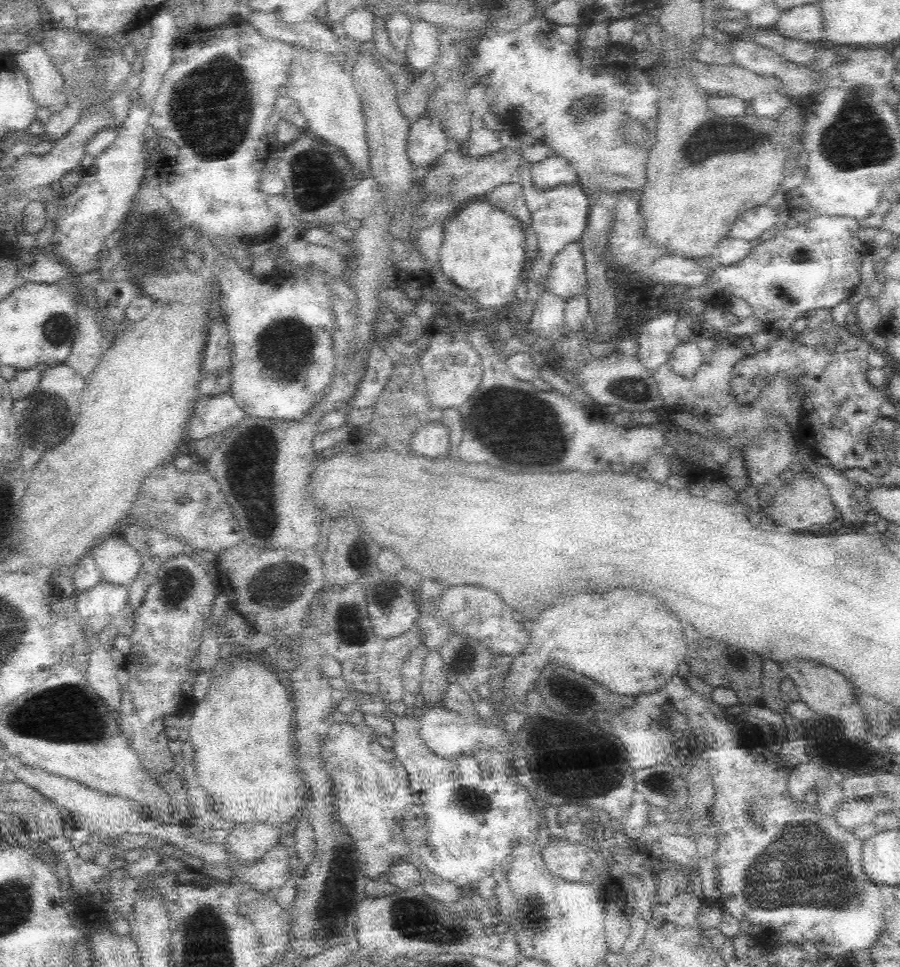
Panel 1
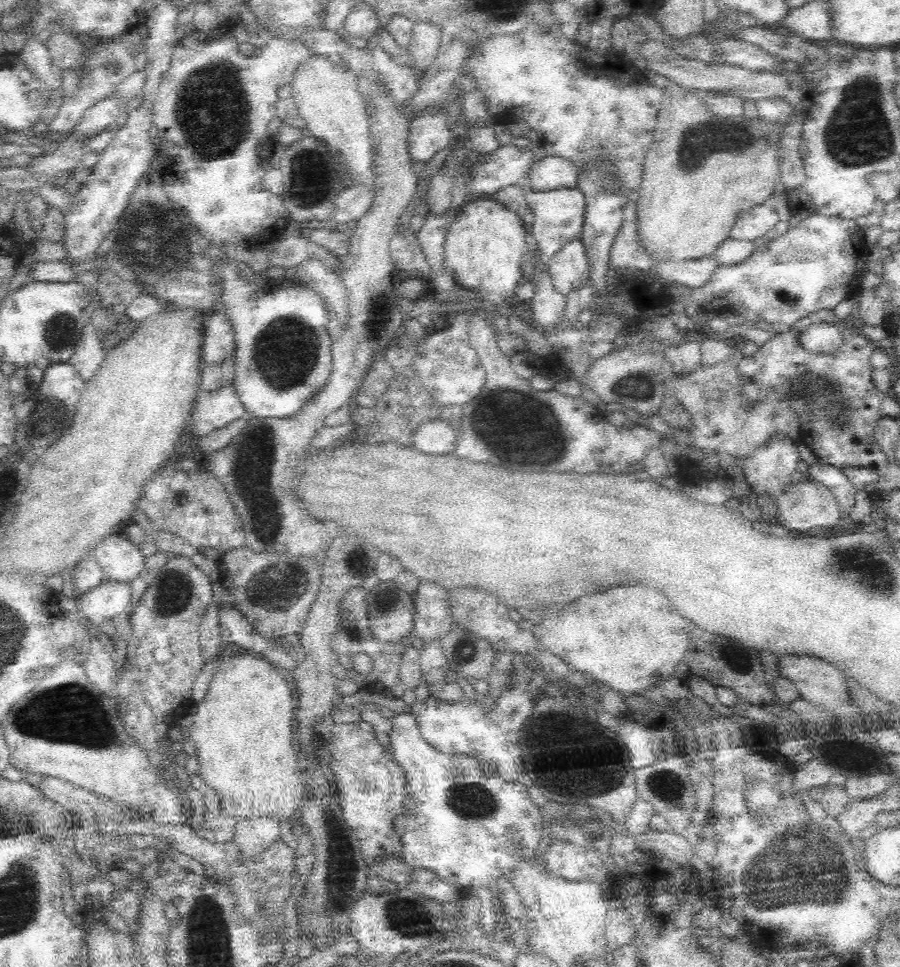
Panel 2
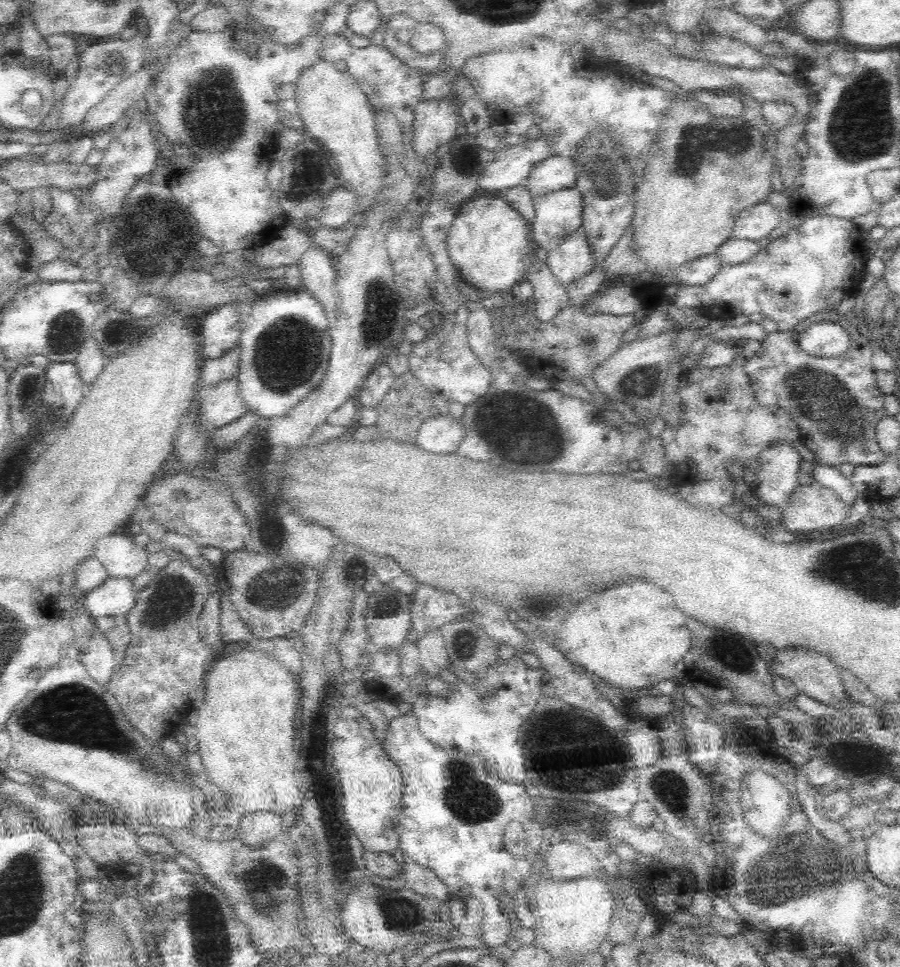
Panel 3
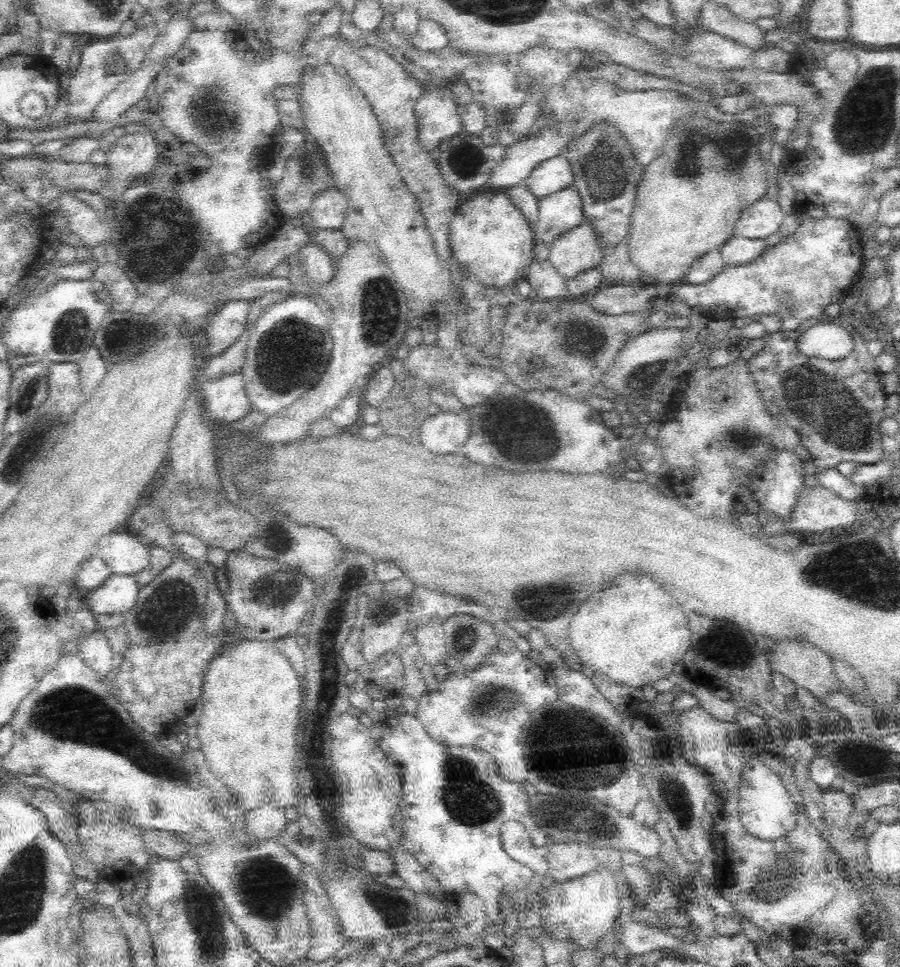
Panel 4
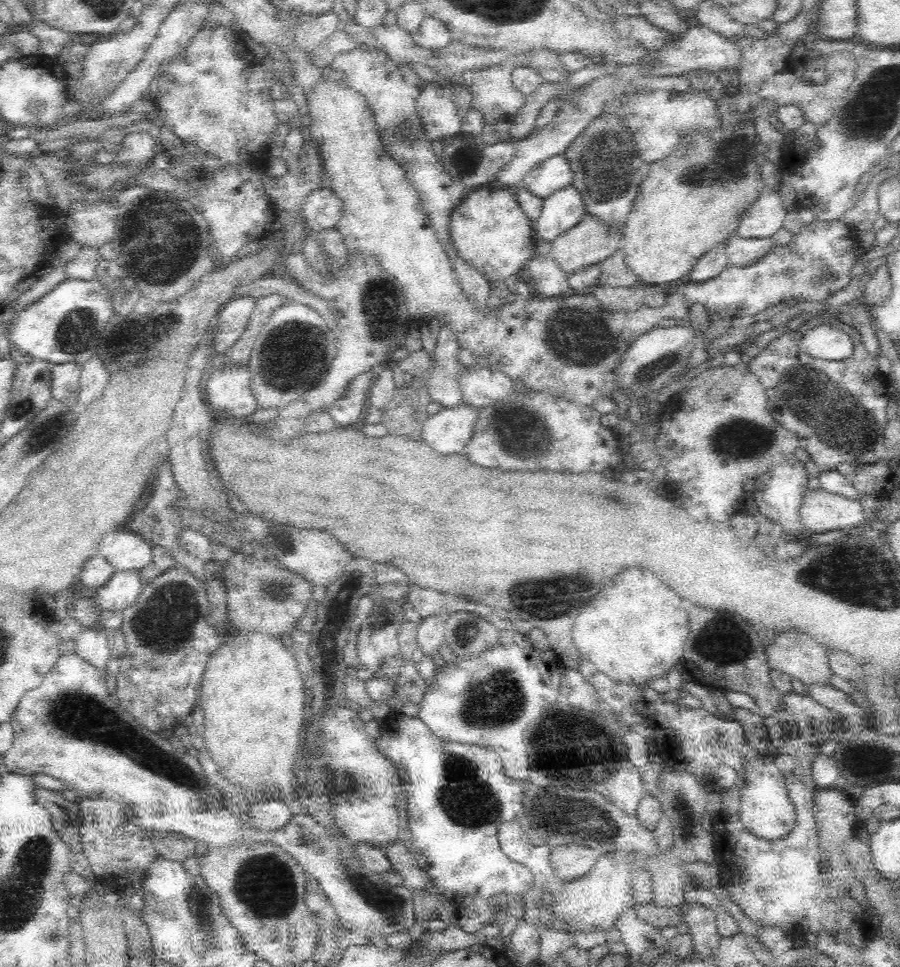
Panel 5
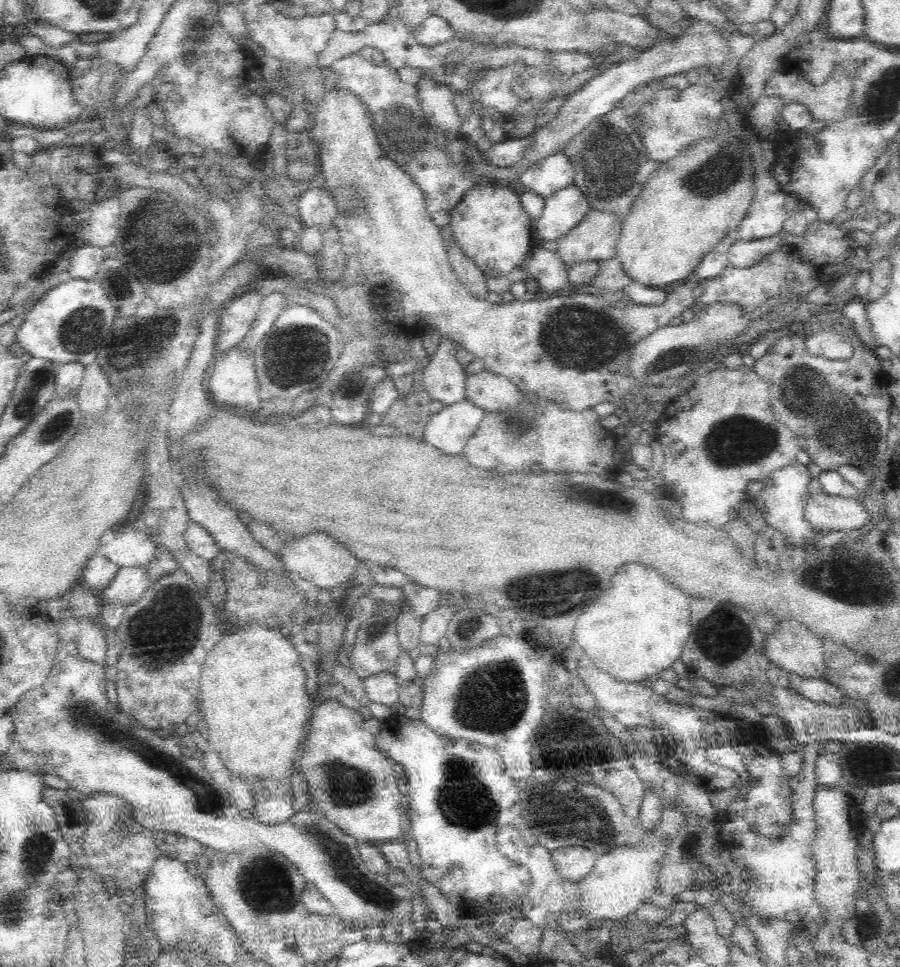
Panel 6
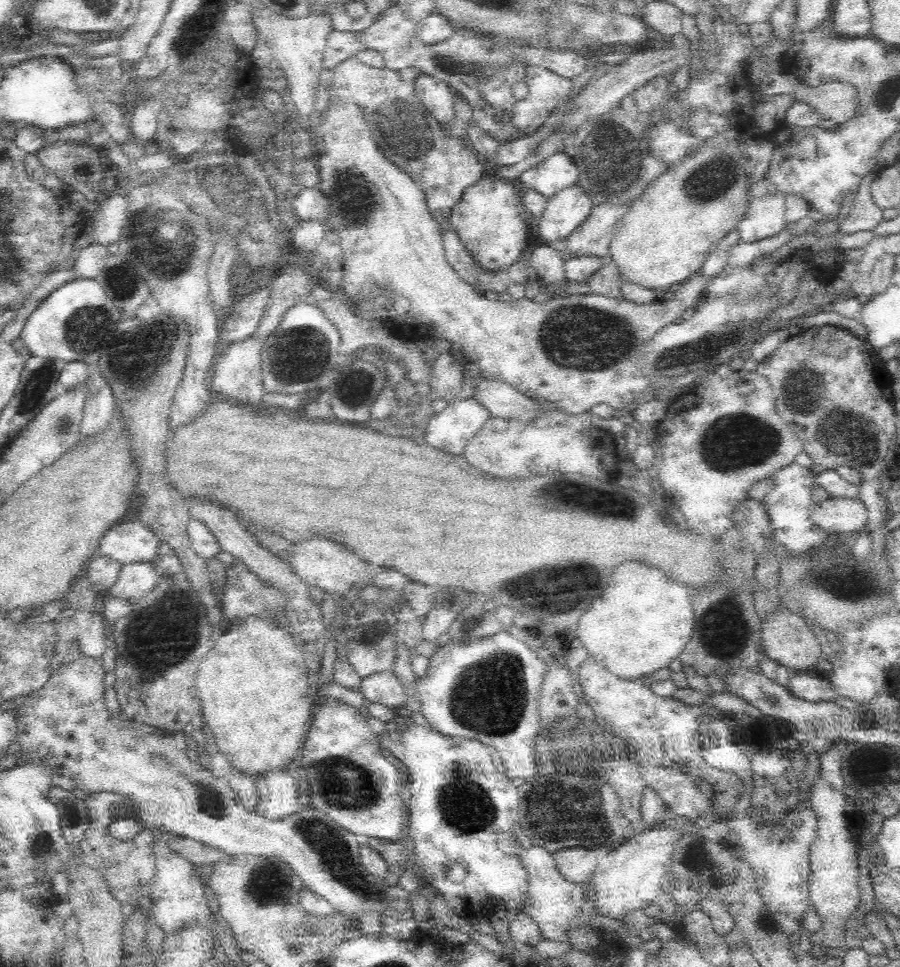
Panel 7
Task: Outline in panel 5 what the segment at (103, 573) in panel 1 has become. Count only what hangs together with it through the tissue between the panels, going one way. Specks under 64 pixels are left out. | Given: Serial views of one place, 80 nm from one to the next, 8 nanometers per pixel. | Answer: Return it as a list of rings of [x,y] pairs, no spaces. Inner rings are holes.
[[[125,528],[108,532],[102,538],[98,551],[116,571],[139,571],[152,560],[152,545]]]

